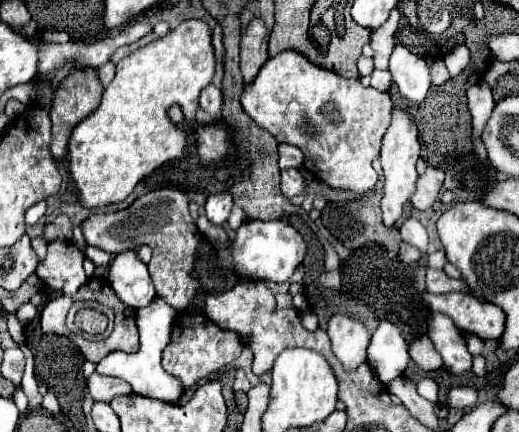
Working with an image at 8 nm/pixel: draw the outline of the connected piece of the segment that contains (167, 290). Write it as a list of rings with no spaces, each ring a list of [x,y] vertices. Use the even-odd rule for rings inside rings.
[[[156,189],[138,197],[130,207],[112,213],[94,213],[82,223],[84,239],[108,253],[120,253],[148,245],[152,249],[152,261],[148,265],[156,295],[174,309],[182,311],[198,295],[200,281],[196,277],[196,253],[200,233],[188,211],[188,197],[178,189]]]

